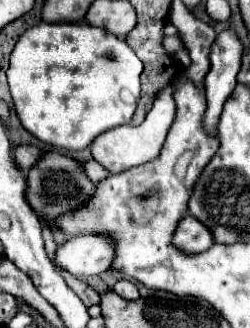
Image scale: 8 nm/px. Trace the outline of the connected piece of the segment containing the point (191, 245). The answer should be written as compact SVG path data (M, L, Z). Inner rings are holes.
M188 213L178 225L178 233L174 235L174 243L184 253L202 253L214 245L214 235L202 221L198 221L196 217L192 217Z

